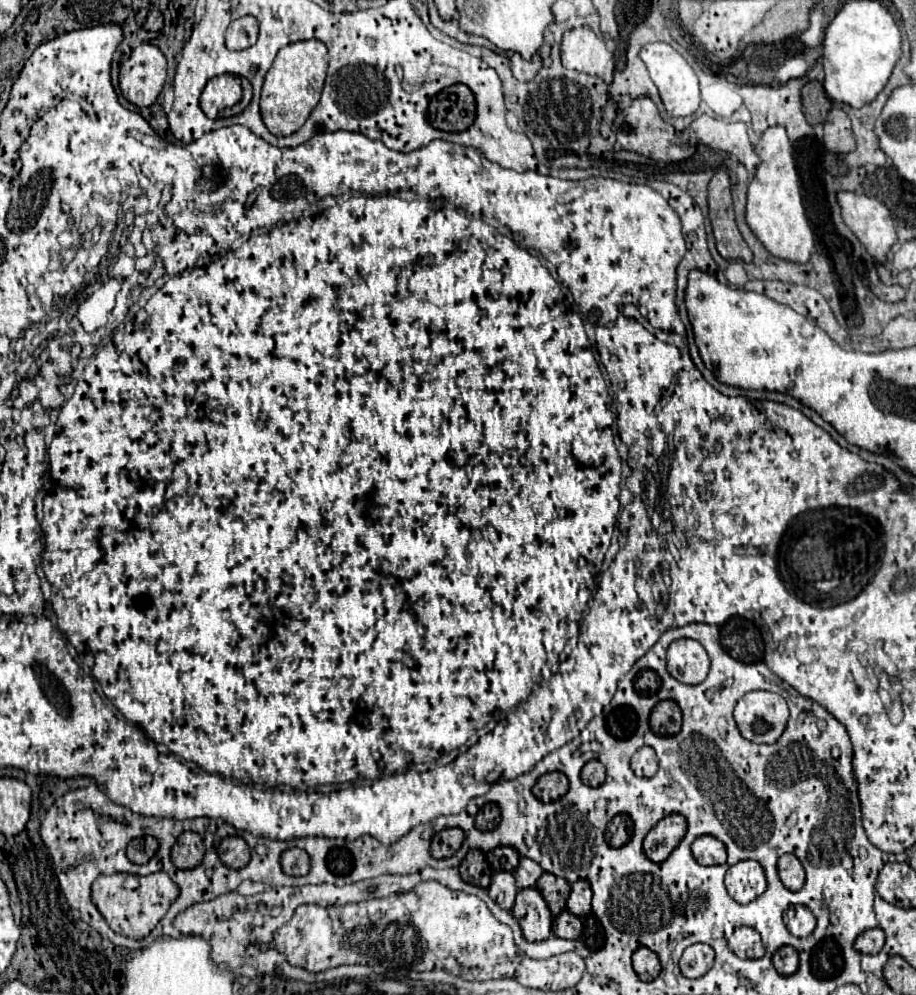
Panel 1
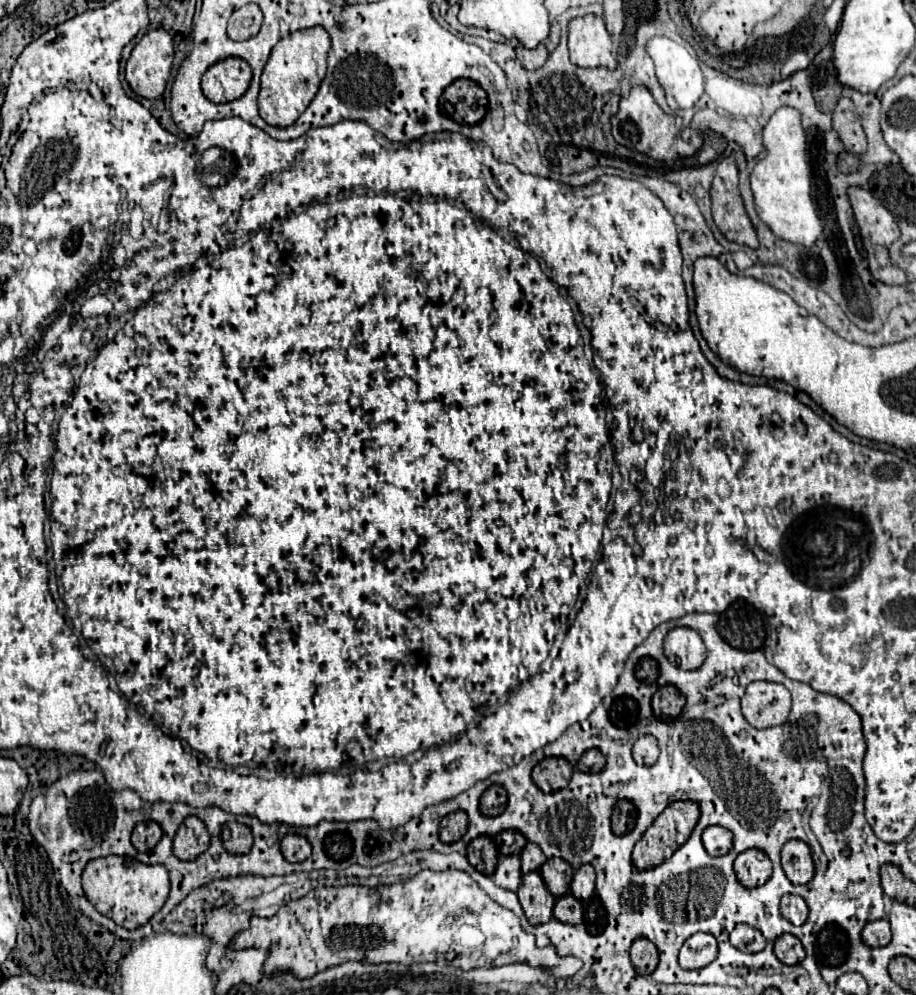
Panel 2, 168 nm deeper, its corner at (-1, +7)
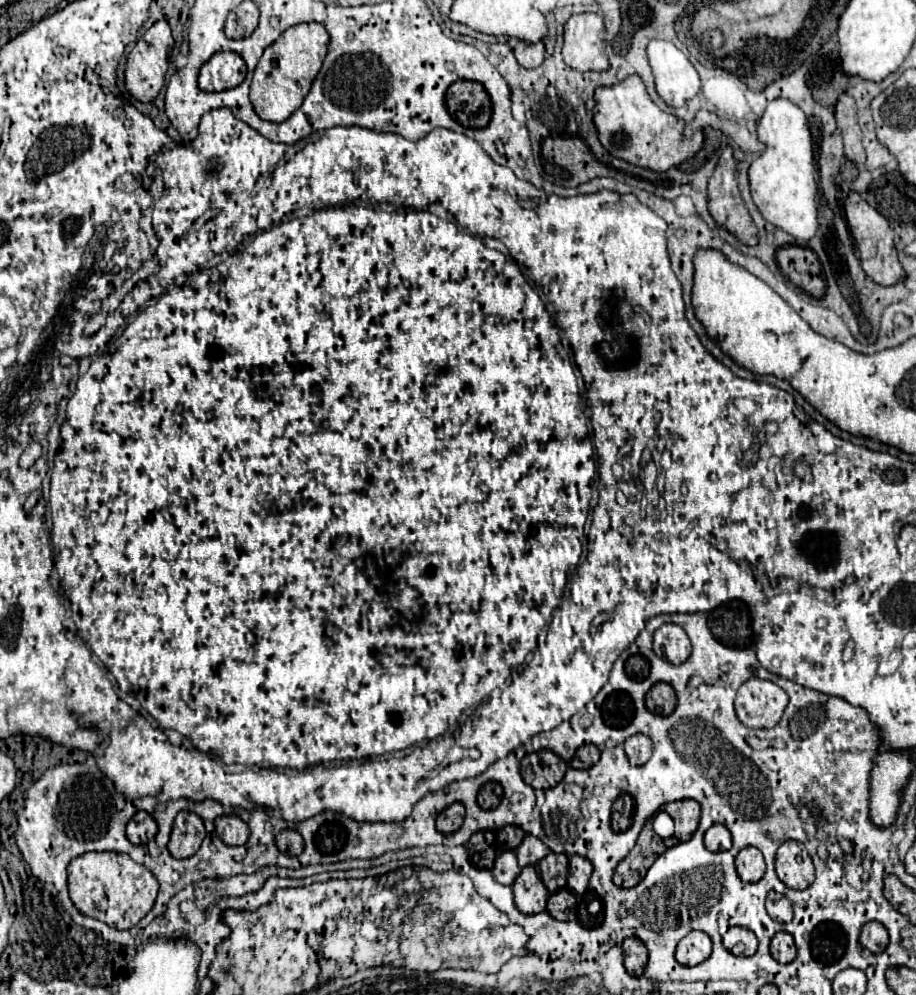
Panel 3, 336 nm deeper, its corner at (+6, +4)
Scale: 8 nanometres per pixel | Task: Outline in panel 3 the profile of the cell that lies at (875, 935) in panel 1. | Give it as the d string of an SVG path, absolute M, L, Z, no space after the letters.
M870 921L864 925L862 933L860 933L860 943L862 947L870 949L872 953L882 953L888 945L888 931L882 923L878 921Z

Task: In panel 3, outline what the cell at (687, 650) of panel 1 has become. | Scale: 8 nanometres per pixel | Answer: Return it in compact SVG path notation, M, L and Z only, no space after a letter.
M666 623L654 633L654 653L672 665L682 665L692 653L692 643L680 625Z

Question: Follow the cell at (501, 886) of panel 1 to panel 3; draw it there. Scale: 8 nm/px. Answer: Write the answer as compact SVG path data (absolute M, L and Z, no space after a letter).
M512 851L500 852L495 859L492 875L500 885L512 885L514 879L520 875L516 855Z

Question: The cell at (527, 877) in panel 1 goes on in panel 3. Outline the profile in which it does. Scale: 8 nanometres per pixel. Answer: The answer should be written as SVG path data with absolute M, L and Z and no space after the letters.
M526 837L520 847L516 849L516 857L518 857L518 865L526 867L526 865L536 865L540 859L544 859L548 855L548 847L544 847L544 843L536 837Z

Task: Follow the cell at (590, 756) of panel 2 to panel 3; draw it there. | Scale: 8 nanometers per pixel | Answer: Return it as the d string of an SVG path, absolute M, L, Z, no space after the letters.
M582 745L576 755L570 761L570 767L574 769L590 769L592 765L596 765L600 759L600 751L596 745Z

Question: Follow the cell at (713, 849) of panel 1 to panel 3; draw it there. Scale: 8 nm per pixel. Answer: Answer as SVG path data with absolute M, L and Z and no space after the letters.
M712 825L706 835L704 835L704 845L708 851L712 853L718 853L718 851L726 851L732 847L732 837L730 837L730 831L724 827L724 825Z

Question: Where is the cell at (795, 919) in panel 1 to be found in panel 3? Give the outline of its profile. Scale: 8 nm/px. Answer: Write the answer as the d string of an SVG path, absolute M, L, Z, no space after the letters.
M770 891L768 893L768 899L766 899L766 911L768 915L774 919L774 921L780 921L780 923L790 923L792 921L792 903L782 895L782 893L776 893L776 891Z

